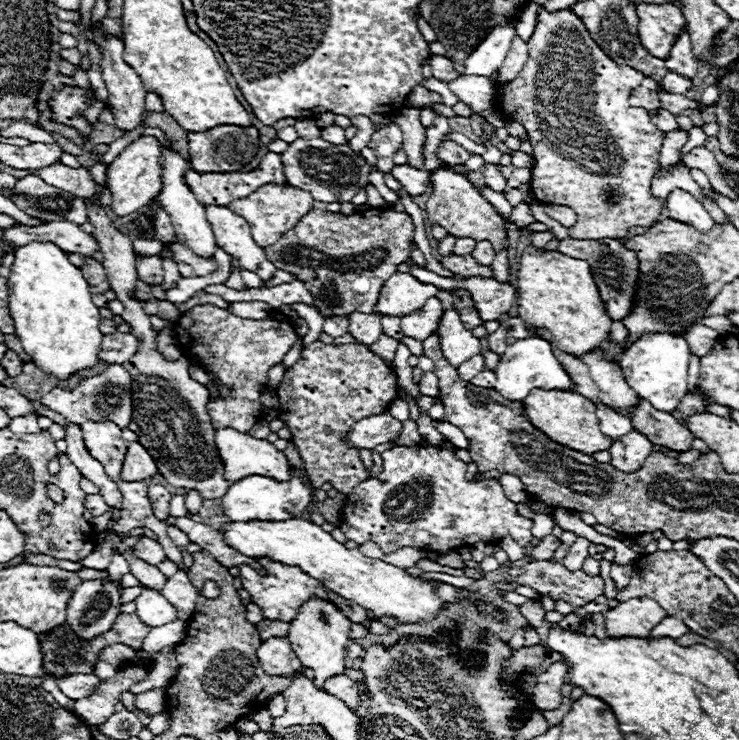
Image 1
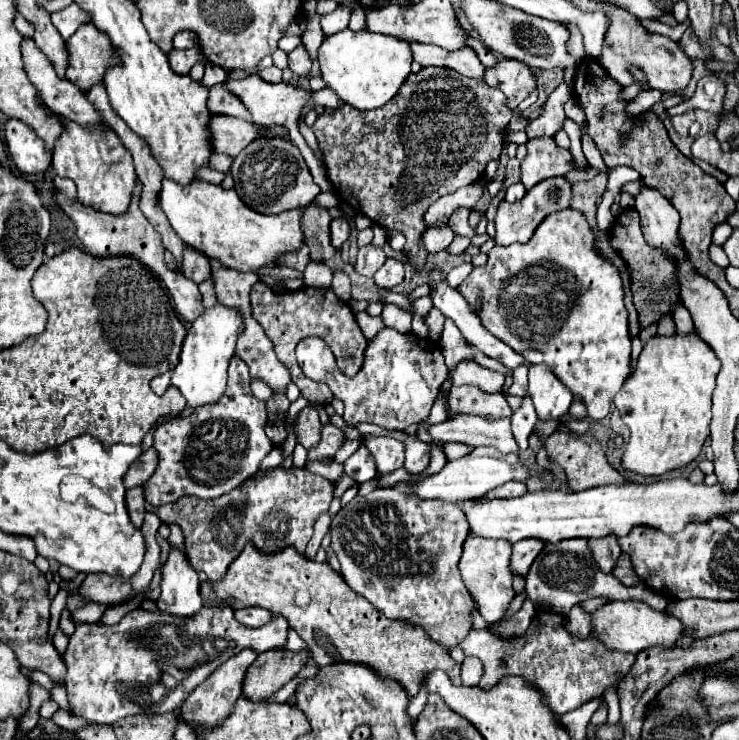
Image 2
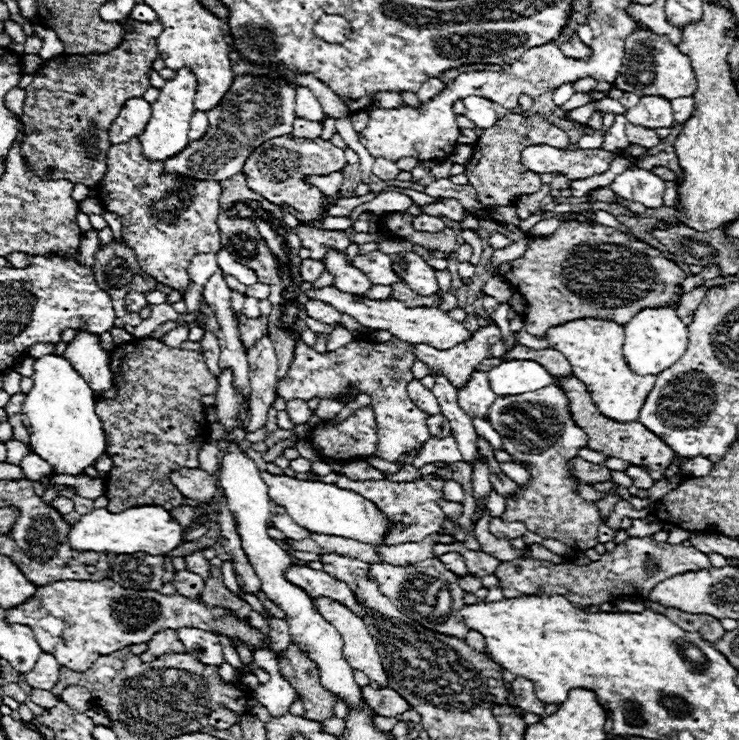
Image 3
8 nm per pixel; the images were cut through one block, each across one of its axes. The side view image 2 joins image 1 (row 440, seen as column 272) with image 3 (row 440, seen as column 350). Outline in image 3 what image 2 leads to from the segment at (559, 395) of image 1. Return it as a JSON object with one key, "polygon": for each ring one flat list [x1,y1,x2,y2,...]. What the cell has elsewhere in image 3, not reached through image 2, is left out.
{"polygon":[[574,376,562,378,558,382,558,386,566,392,566,398,570,400,570,412,574,416,574,422,586,432,586,436,590,440,590,450,598,450,598,452,604,452,606,456,620,458,634,466,642,466,642,468,646,468,646,472,650,472,650,476,654,480,664,478,664,470,668,468,668,464,674,460,676,454,654,432,650,432,640,422,616,422,616,420,602,416,598,412,596,404,590,400,590,392,586,390,586,386,580,380,576,380]]}

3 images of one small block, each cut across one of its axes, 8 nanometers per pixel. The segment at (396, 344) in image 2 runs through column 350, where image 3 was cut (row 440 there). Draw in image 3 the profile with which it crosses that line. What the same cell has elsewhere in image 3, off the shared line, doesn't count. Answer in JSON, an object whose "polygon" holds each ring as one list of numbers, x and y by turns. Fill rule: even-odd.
{"polygon":[[392,338,382,344,354,340,336,352,318,354,314,348,308,348,302,340,298,340,288,376,278,384,278,396,284,400,300,398,306,402,310,398,324,400,324,398,332,398,332,396,344,396,346,388,352,384,354,396,366,392,372,398,370,406,376,414,376,428,378,428,376,456,382,460,396,462,402,454,412,452,414,448,418,448,420,444,424,444,430,438,428,426,426,426,428,414,422,412,420,408,416,408,406,394,408,382,414,380,410,368,416,360,416,354,412,352,410,344,404,342,406,348,396,348,396,342,400,344,402,340],[402,354,404,354,404,360,398,360,398,358,402,358]]}

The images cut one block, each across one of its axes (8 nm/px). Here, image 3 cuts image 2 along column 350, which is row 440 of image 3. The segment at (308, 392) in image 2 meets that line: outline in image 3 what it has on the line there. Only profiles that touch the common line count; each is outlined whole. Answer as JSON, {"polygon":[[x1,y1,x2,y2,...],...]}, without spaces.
{"polygon":[[370,406,356,410,354,416,350,416,346,422,338,424,338,426,328,426,328,424,320,424,320,428,316,428,310,434,310,442,314,448,318,448,318,452,324,458,336,460,336,462,346,462,350,458,366,458,372,456,376,452,376,420,374,420,374,412]]}

